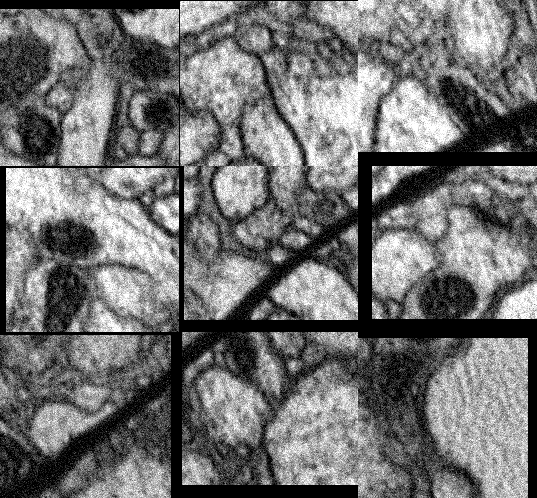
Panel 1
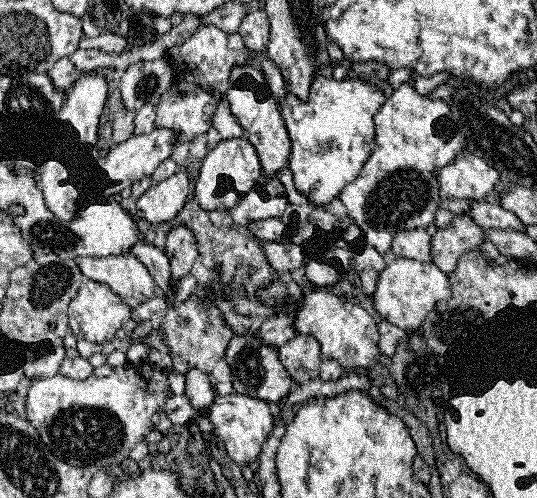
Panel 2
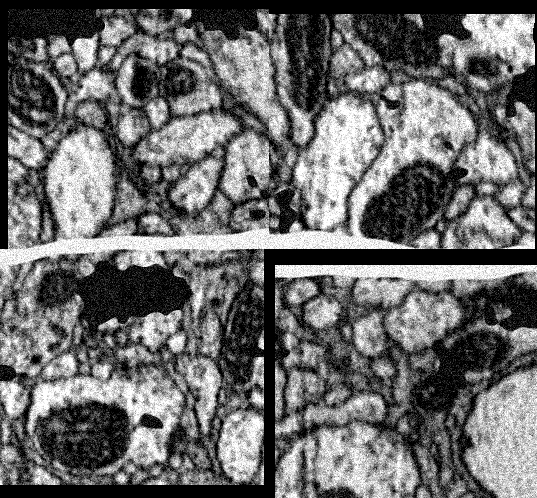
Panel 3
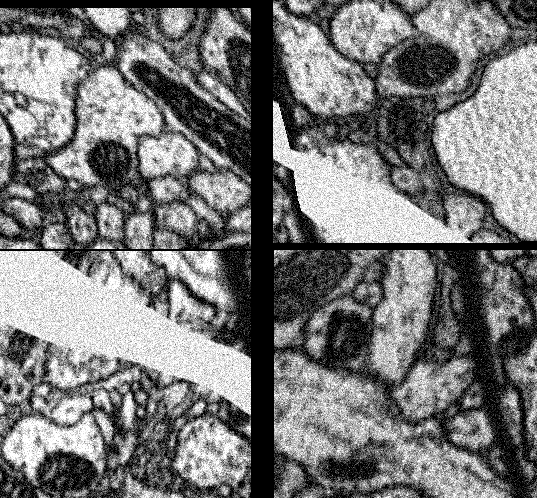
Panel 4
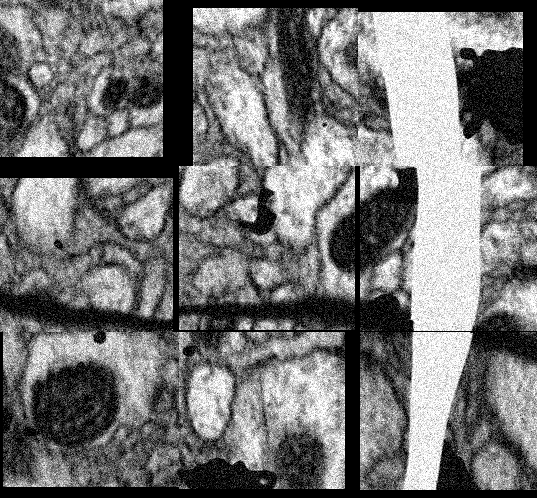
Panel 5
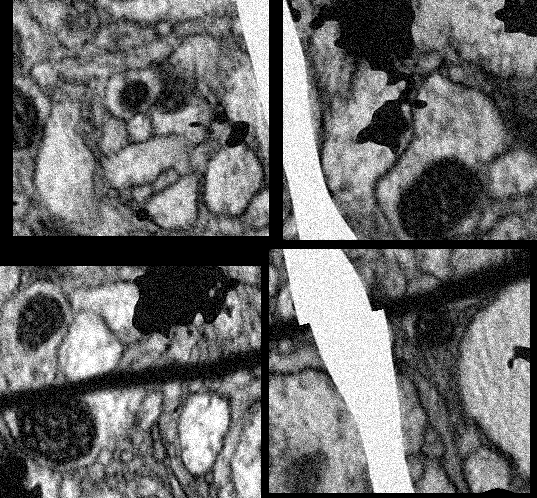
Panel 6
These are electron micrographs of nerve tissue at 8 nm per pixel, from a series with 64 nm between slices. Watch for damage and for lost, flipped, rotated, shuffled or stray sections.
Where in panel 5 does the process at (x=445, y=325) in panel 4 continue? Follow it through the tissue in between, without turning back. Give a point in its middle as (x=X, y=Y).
(x=93, y=132)

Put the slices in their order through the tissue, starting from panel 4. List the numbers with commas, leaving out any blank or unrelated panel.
4, 1, 2, 6, 5, 3

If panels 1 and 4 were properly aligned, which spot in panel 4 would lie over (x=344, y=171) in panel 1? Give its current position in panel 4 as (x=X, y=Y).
(x=49, y=144)

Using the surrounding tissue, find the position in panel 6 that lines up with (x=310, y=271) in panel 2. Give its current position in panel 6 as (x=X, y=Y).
(x=280, y=301)

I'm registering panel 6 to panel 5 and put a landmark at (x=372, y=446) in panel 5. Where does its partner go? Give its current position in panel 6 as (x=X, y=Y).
(x=358, y=456)

